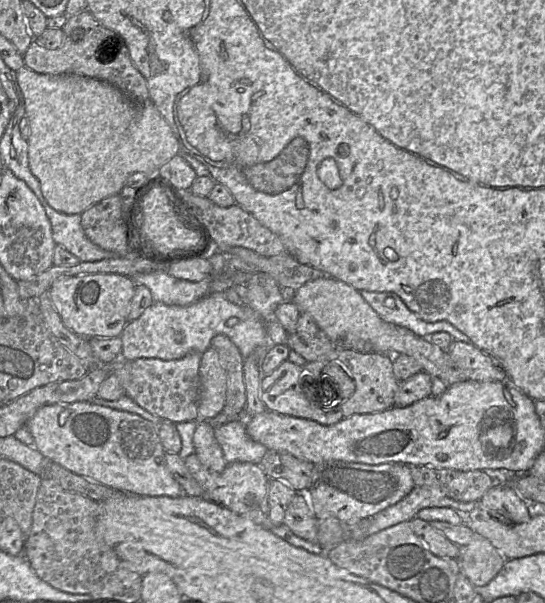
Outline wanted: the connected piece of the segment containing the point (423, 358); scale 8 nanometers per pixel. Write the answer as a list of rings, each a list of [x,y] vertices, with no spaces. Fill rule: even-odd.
[[[325,275],[307,282],[294,292],[292,302],[301,312],[310,314],[320,332],[333,342],[339,342],[344,338],[359,338],[368,343],[373,352],[413,357],[425,372],[439,377],[448,386],[464,381],[464,376],[454,367],[446,350],[433,344],[429,338],[419,337],[407,328],[382,320],[363,299],[360,291],[343,281]]]

